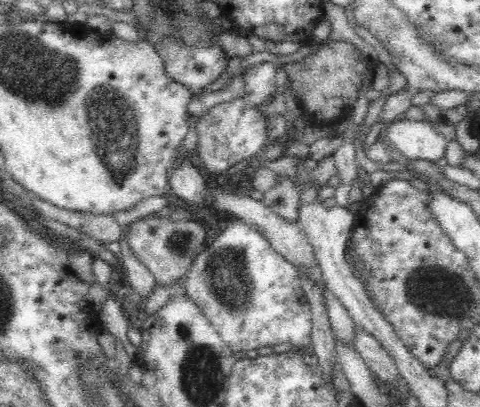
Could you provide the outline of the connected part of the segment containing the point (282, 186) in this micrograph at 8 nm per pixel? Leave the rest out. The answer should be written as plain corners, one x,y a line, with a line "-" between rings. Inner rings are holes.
279,177
279,182
263,194
262,202
280,217
290,222
298,223
300,194
294,188
294,180
287,177

